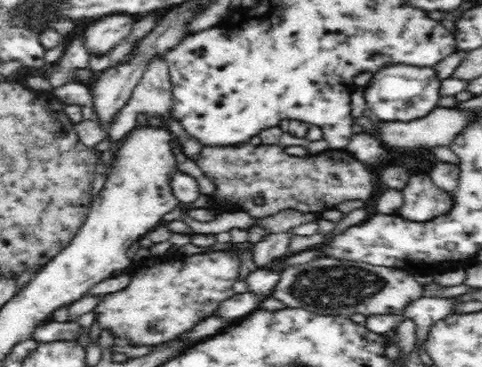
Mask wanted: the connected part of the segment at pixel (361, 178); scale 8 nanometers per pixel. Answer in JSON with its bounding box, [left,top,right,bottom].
[194,143,376,222]

